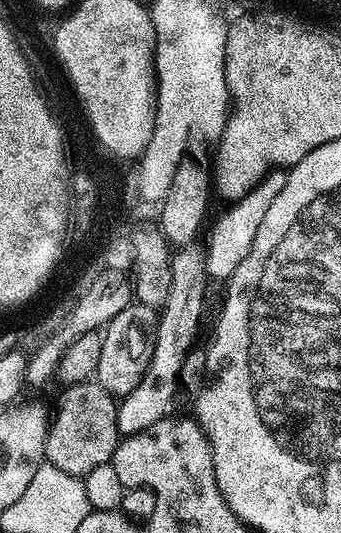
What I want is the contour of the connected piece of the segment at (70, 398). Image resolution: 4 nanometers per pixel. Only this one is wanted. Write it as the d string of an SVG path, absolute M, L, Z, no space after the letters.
M97 381L73 383L62 390L59 412L56 415L54 412L47 428L45 459L61 469L61 473L86 477L94 470L106 468L119 444L121 434L118 429L117 399Z

